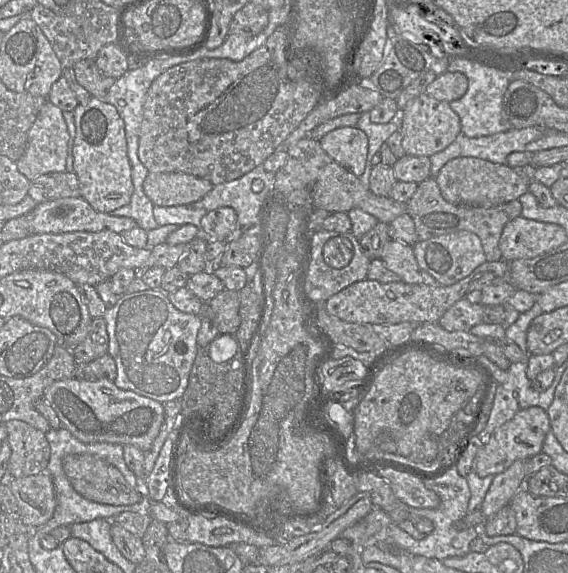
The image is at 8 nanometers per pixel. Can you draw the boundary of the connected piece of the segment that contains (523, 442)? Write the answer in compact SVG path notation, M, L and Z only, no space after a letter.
M536 406L519 409L512 419L484 438L484 444L473 460L472 471L484 478L505 471L516 460L529 459L542 452L545 436L550 430L550 420L546 410Z

